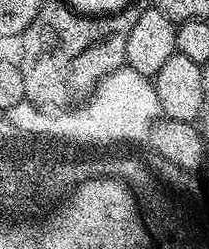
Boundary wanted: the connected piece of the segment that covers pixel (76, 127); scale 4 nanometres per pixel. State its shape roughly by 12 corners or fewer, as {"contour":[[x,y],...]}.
{"contour":[[116,69],[37,129],[77,145],[144,142],[162,116],[150,78]]}

